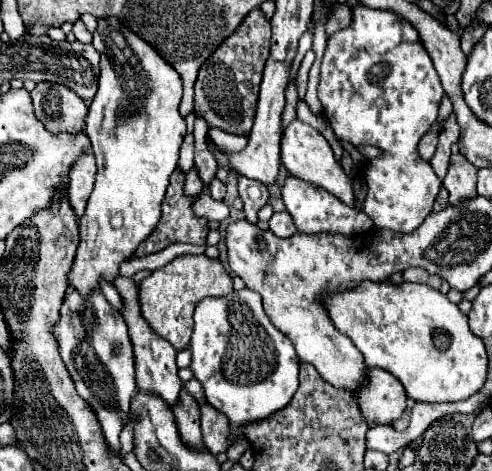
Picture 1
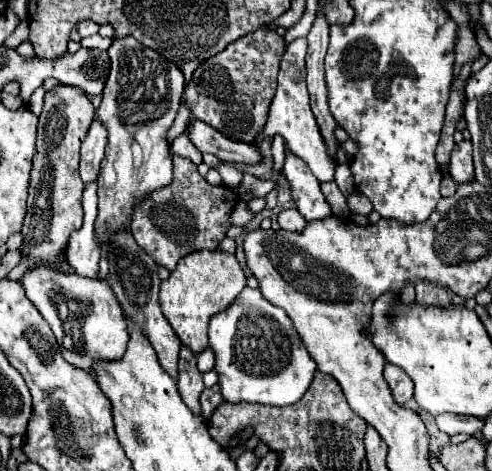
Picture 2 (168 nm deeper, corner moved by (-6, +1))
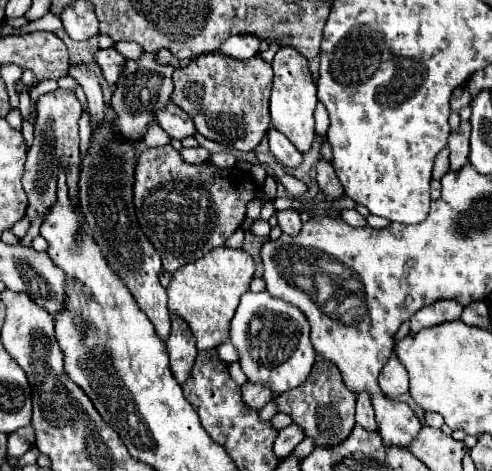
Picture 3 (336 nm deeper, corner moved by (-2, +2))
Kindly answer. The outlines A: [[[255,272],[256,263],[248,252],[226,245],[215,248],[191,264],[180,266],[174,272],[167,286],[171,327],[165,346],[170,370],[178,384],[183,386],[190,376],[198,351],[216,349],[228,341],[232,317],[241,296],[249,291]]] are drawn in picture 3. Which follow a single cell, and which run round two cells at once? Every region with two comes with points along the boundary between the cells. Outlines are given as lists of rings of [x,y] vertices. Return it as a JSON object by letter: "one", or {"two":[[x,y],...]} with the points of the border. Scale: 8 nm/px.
{"A":{"two":[[171,314],[177,314],[189,327],[195,347],[198,350]]}}

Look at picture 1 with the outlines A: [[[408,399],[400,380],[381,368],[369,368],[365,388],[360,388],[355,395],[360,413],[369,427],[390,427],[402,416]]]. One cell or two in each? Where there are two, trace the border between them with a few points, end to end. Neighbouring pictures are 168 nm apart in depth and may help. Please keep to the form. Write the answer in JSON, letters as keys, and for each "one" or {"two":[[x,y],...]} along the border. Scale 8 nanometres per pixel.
{"A":"one"}

